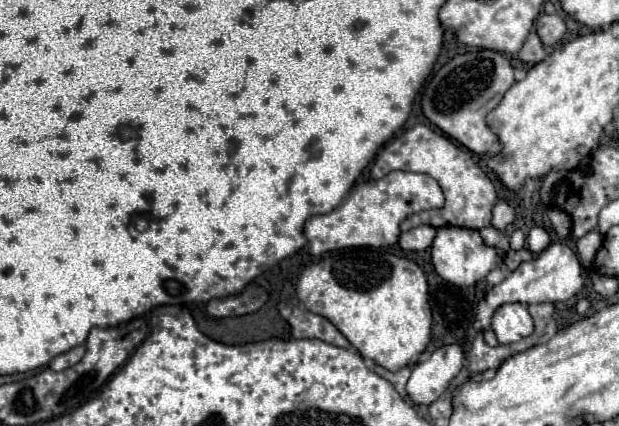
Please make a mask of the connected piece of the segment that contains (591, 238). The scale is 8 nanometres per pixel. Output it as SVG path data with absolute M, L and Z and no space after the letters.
M589 231L585 237L577 239L577 253L585 267L591 267L599 247L603 245L603 235L599 231Z

